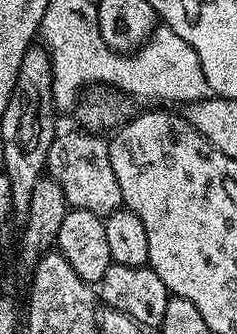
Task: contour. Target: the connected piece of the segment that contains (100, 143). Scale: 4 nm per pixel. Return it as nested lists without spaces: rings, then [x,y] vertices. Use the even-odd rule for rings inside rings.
[[[85,128],[77,129],[70,130],[67,134],[55,133],[46,161],[49,177],[54,178],[64,188],[67,207],[99,216],[123,209],[120,180],[116,180],[116,172],[112,170],[109,141],[101,133]]]

